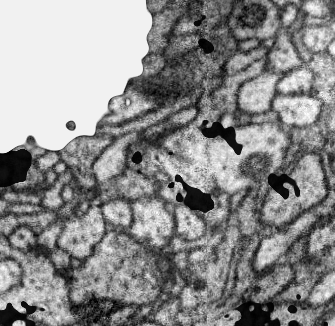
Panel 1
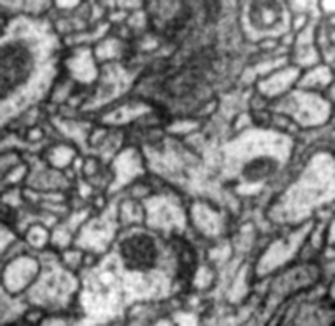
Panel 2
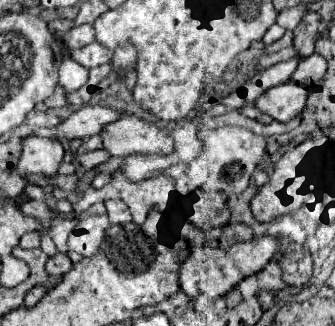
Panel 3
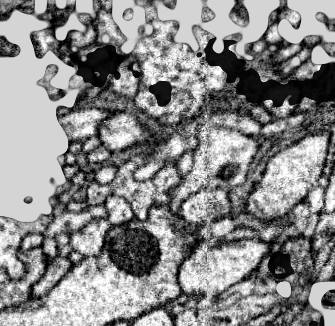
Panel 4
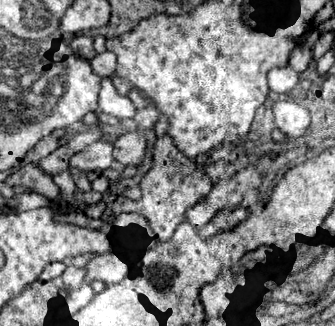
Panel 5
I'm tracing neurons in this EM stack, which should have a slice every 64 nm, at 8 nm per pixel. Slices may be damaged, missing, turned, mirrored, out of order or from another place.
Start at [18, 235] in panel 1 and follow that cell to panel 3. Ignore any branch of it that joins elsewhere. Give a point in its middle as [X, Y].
[30, 241]

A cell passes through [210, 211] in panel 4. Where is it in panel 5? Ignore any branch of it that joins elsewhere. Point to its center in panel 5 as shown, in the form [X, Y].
[226, 221]

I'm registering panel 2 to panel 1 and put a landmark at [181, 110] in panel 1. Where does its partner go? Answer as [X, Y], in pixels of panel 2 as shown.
[195, 110]

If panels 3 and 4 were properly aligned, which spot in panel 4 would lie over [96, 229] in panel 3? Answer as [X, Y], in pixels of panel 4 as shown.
[96, 229]

